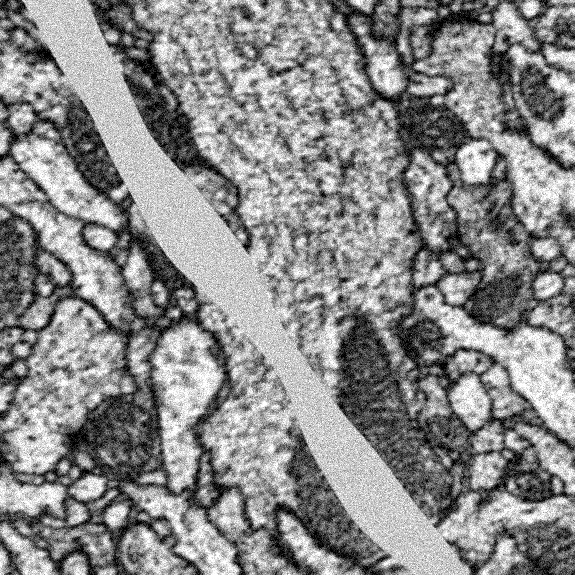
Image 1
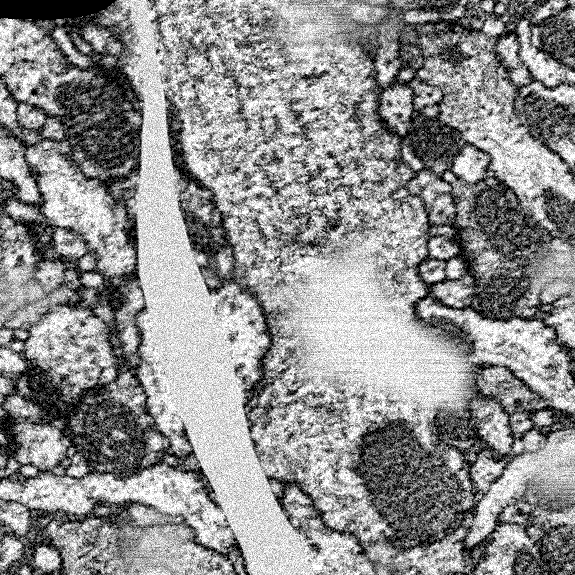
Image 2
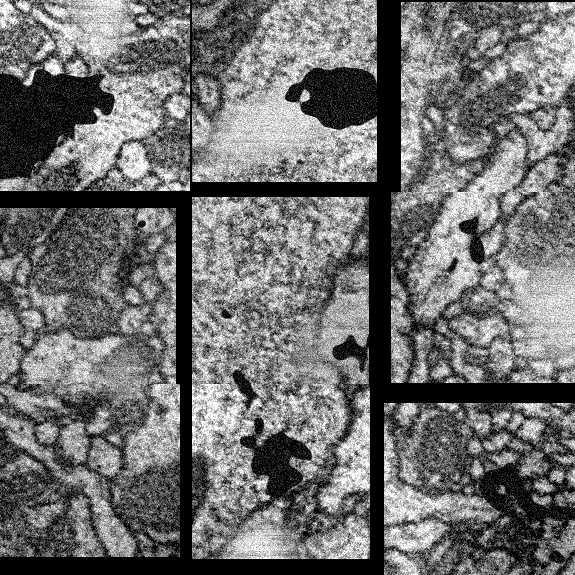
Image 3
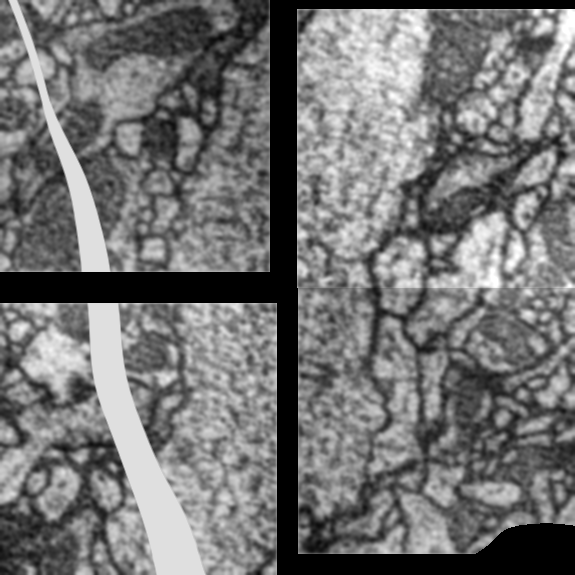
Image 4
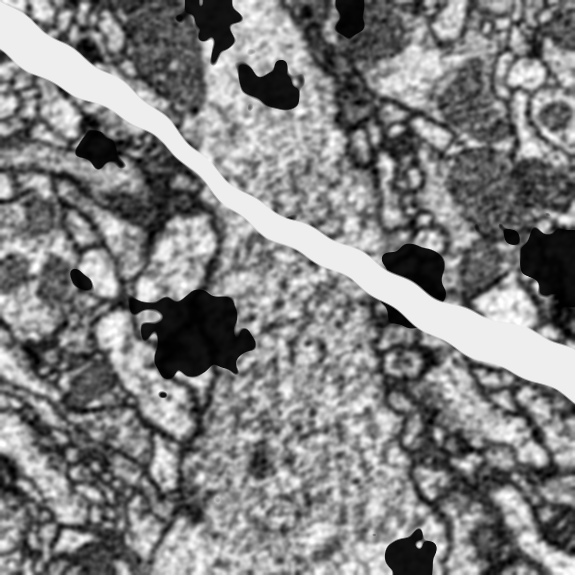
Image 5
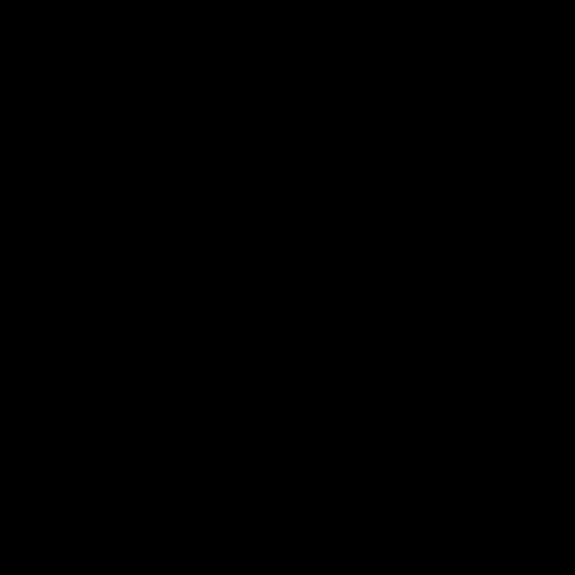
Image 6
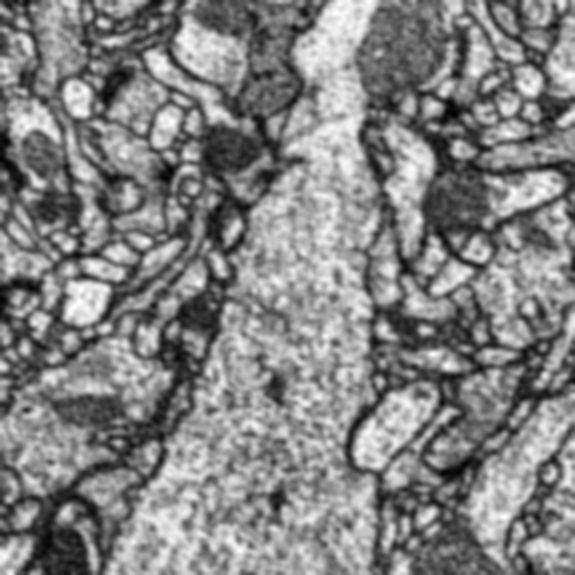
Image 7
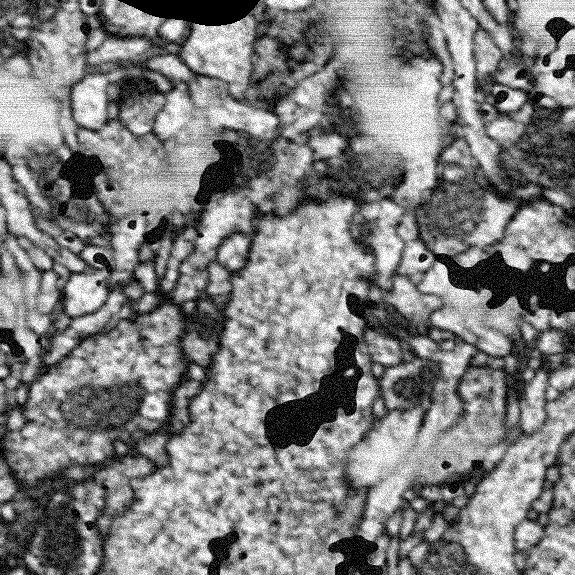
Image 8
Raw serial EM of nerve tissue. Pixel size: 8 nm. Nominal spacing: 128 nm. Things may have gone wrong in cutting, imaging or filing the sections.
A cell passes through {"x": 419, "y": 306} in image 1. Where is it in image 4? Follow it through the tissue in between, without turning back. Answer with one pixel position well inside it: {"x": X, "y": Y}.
{"x": 63, "y": 366}

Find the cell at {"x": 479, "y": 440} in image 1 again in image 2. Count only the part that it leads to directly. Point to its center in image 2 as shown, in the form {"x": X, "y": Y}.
{"x": 518, "y": 422}

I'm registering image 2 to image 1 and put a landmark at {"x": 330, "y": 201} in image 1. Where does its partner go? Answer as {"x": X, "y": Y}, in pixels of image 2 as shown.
{"x": 326, "y": 212}

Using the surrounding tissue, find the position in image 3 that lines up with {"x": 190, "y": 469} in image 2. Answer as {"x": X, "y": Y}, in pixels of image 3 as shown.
{"x": 348, "y": 446}

